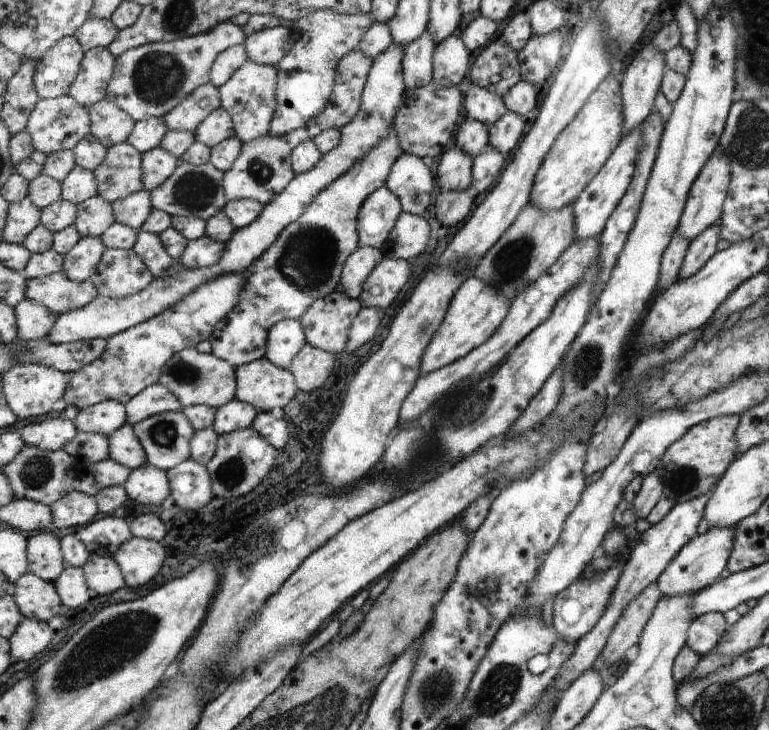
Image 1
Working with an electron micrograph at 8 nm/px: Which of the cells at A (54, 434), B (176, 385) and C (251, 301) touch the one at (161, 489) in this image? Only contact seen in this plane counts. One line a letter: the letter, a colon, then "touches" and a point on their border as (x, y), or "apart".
A: apart
B: apart
C: apart

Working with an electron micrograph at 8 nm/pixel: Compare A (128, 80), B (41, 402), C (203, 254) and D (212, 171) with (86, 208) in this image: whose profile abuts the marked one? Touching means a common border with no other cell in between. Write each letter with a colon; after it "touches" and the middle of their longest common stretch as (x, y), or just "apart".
A: apart
B: apart
C: apart
D: apart

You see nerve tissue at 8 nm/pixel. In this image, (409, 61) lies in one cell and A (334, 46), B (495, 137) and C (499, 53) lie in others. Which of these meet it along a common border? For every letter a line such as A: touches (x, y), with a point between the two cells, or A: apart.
A: apart
B: apart
C: apart

